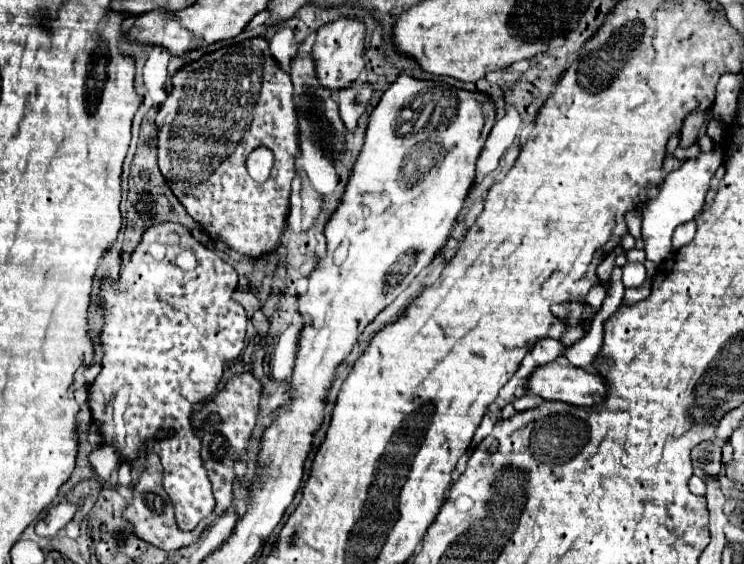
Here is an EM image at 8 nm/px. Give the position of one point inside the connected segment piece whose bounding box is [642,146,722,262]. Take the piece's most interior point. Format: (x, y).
(682, 196)

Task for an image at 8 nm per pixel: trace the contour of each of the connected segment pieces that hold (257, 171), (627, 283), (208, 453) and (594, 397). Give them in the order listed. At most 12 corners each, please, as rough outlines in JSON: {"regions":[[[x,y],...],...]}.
{"regions":[[[260,146],[246,161],[248,174],[257,183],[268,180],[274,156]],[[643,263],[622,267],[624,288],[640,288],[646,280]],[[238,374],[194,424],[218,414],[202,434],[202,460],[216,508],[232,504],[234,464],[248,448],[260,414],[262,384]],[[542,364],[528,390],[544,400],[592,406],[608,386],[584,368]]]}

